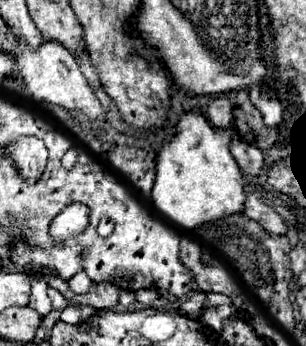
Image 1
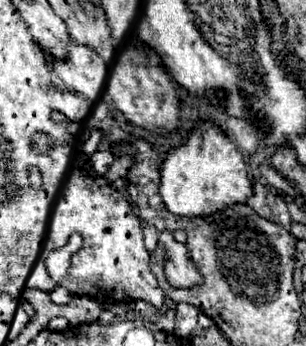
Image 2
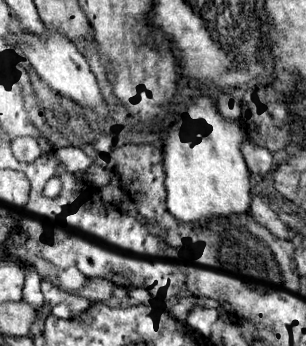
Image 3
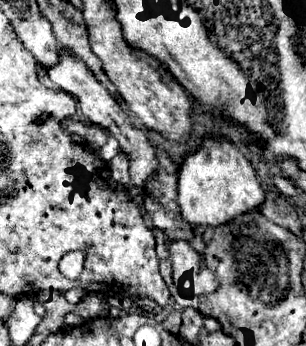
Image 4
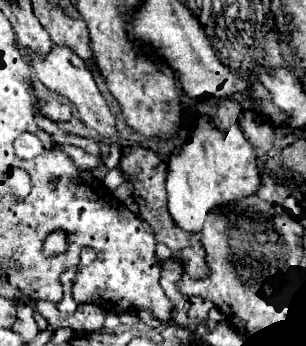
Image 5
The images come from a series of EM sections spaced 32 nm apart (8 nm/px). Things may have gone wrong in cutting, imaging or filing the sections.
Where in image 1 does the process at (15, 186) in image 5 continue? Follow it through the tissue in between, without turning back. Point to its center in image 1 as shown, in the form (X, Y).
(32, 158)

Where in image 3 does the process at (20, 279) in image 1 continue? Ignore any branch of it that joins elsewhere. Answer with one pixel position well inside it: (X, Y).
(5, 284)

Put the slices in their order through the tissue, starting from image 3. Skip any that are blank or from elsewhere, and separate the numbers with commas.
3, 1, 5, 2, 4

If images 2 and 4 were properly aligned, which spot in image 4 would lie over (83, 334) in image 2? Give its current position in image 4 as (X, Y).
(96, 328)

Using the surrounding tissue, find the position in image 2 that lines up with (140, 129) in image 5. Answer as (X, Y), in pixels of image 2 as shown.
(132, 115)

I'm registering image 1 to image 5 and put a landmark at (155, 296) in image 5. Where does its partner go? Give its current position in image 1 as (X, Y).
(171, 270)

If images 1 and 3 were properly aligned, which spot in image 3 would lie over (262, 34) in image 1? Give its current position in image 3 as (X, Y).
(265, 37)

